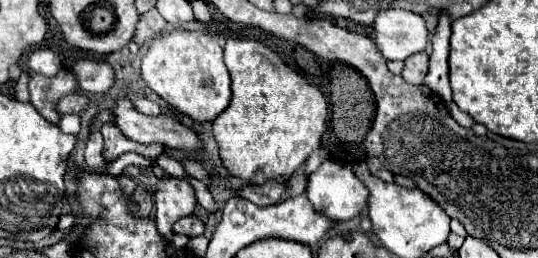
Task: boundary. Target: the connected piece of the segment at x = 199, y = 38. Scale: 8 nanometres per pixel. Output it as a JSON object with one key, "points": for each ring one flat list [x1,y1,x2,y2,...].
{"points":[[177,29,157,37,141,61,141,75,161,99,199,123,213,121,231,103,231,81,223,63,223,49,209,35,197,31]]}

